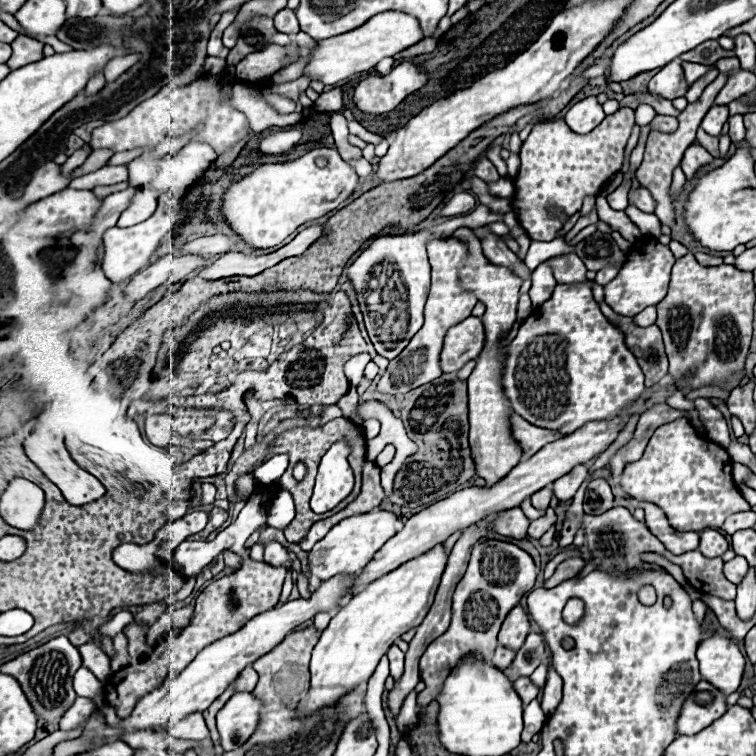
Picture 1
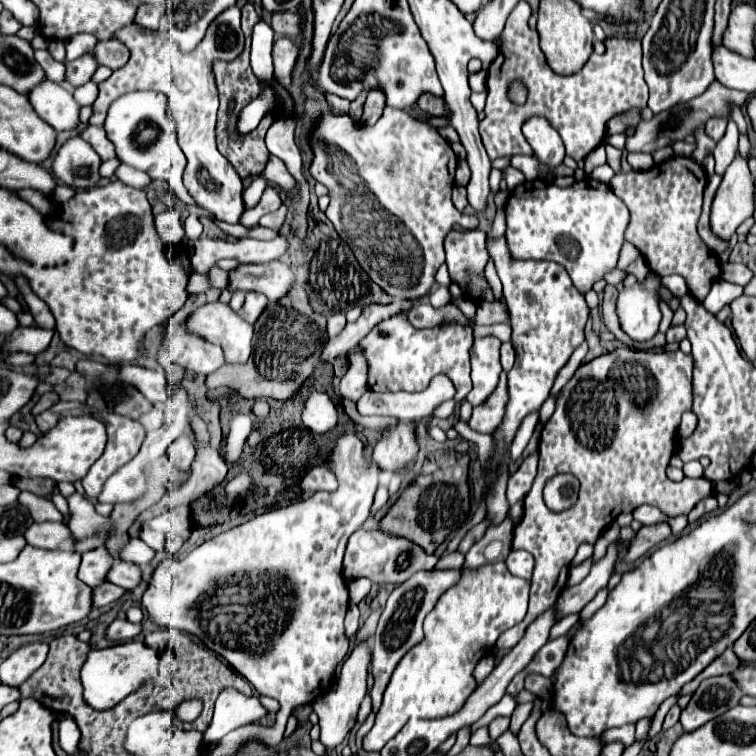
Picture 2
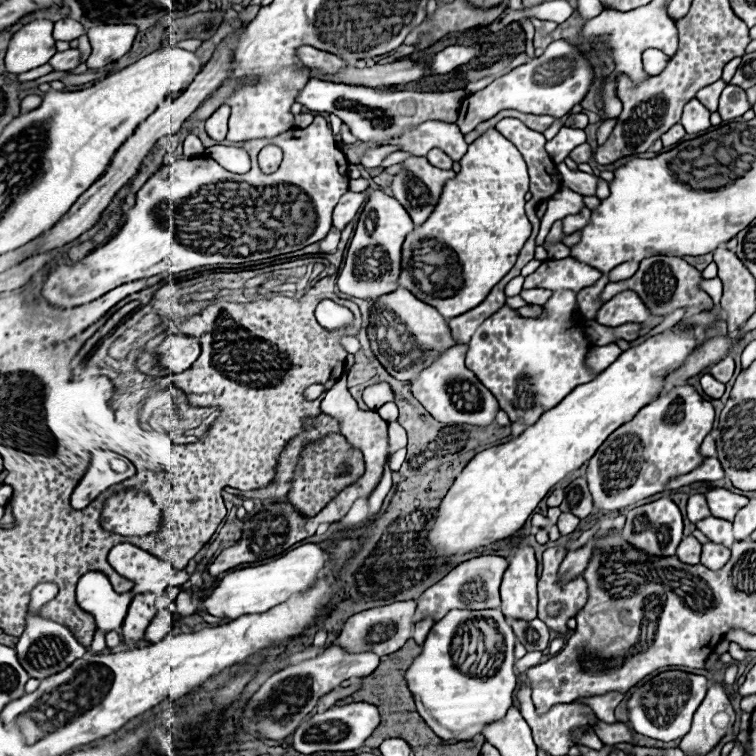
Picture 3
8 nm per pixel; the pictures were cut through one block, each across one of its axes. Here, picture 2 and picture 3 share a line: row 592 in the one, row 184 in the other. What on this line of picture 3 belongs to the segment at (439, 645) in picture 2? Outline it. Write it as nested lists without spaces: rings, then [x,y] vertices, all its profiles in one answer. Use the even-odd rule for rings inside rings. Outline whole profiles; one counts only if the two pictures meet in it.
[[[496,128],[486,130],[478,140],[474,140],[474,142],[468,146],[466,156],[460,160],[460,172],[456,174],[454,180],[448,180],[448,182],[444,184],[442,194],[440,194],[440,200],[438,200],[438,206],[436,206],[434,212],[428,216],[428,220],[426,220],[422,226],[416,226],[414,232],[410,232],[410,236],[406,236],[406,242],[404,242],[404,246],[402,246],[402,274],[400,274],[400,280],[402,280],[402,276],[404,276],[404,280],[406,280],[406,282],[412,282],[412,284],[410,284],[410,286],[402,286],[402,288],[414,292],[414,296],[418,296],[418,300],[422,300],[422,302],[426,302],[426,304],[438,308],[438,312],[442,312],[442,316],[444,316],[446,320],[450,320],[450,318],[454,318],[454,316],[460,316],[460,314],[464,314],[464,312],[476,308],[476,306],[490,294],[490,290],[510,272],[510,268],[514,266],[514,262],[516,262],[516,258],[518,258],[518,254],[520,254],[520,250],[522,250],[522,246],[524,246],[524,242],[526,242],[528,236],[530,236],[530,222],[528,222],[528,218],[526,218],[526,214],[524,214],[524,204],[526,204],[524,194],[526,194],[526,192],[528,192],[528,170],[526,170],[526,162],[522,160],[522,154],[520,154],[518,148],[516,148],[514,144],[510,144],[510,140],[506,140]],[[414,252],[418,252],[418,254],[414,254]],[[420,254],[422,254],[422,264],[416,266],[416,258],[418,258]]]

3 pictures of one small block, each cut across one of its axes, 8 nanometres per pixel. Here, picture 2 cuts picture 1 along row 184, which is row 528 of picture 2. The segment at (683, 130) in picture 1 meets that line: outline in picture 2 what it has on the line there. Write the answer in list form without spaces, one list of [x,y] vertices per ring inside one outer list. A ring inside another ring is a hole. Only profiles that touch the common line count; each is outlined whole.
[[[658,522],[658,524],[652,524],[652,526],[642,526],[638,532],[636,532],[636,538],[632,540],[624,560],[626,562],[632,562],[640,556],[644,556],[648,550],[652,550],[656,544],[664,542],[668,536],[670,536],[670,526],[666,522]]]

